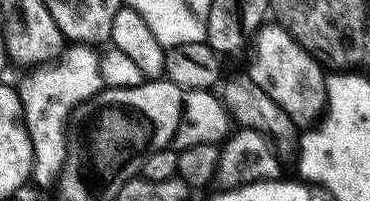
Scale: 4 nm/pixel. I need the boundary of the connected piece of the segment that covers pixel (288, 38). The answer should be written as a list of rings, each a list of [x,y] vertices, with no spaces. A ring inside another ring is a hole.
[[[266,23],[257,30],[251,41],[253,58],[249,61],[247,72],[298,127],[309,127],[322,116],[325,110],[325,79],[326,70],[322,62],[308,53],[302,45],[285,30],[282,25],[276,23]]]

